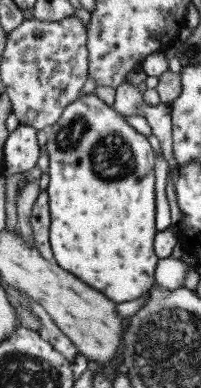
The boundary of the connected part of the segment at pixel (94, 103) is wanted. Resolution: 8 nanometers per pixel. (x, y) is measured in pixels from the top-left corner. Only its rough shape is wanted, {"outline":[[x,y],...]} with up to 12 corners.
{"outline":[[82,94],[49,128],[60,267],[156,285],[156,151]]}

